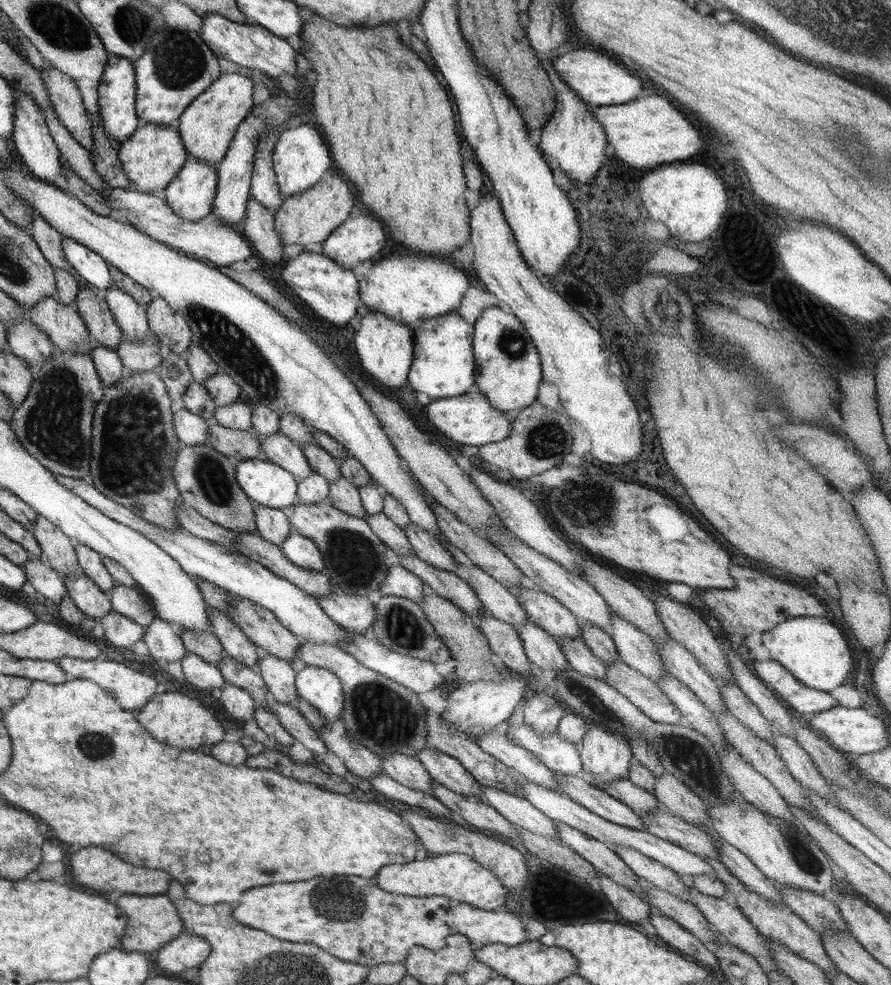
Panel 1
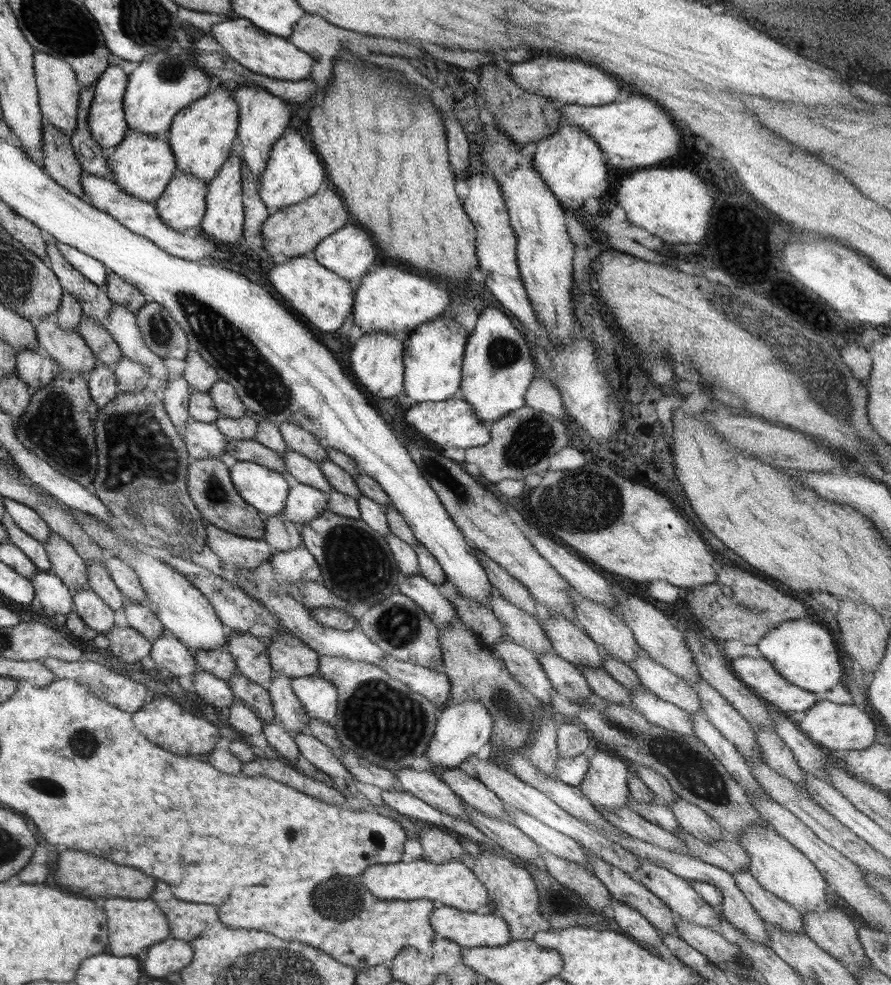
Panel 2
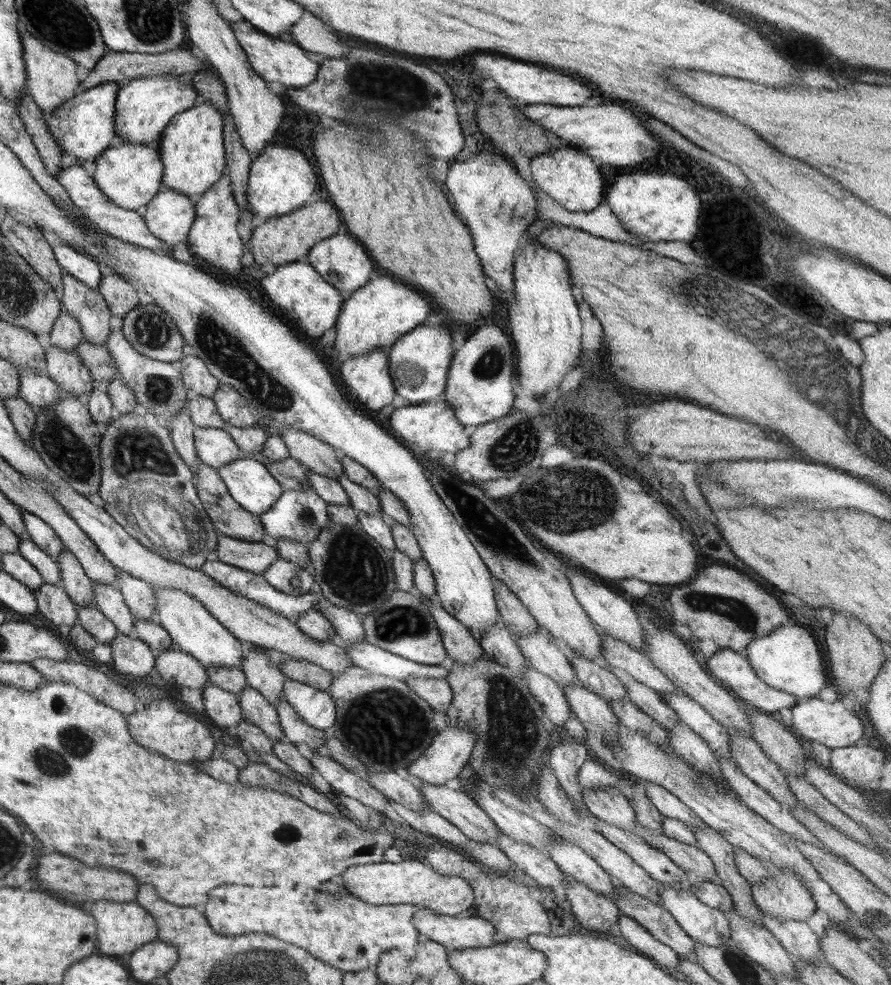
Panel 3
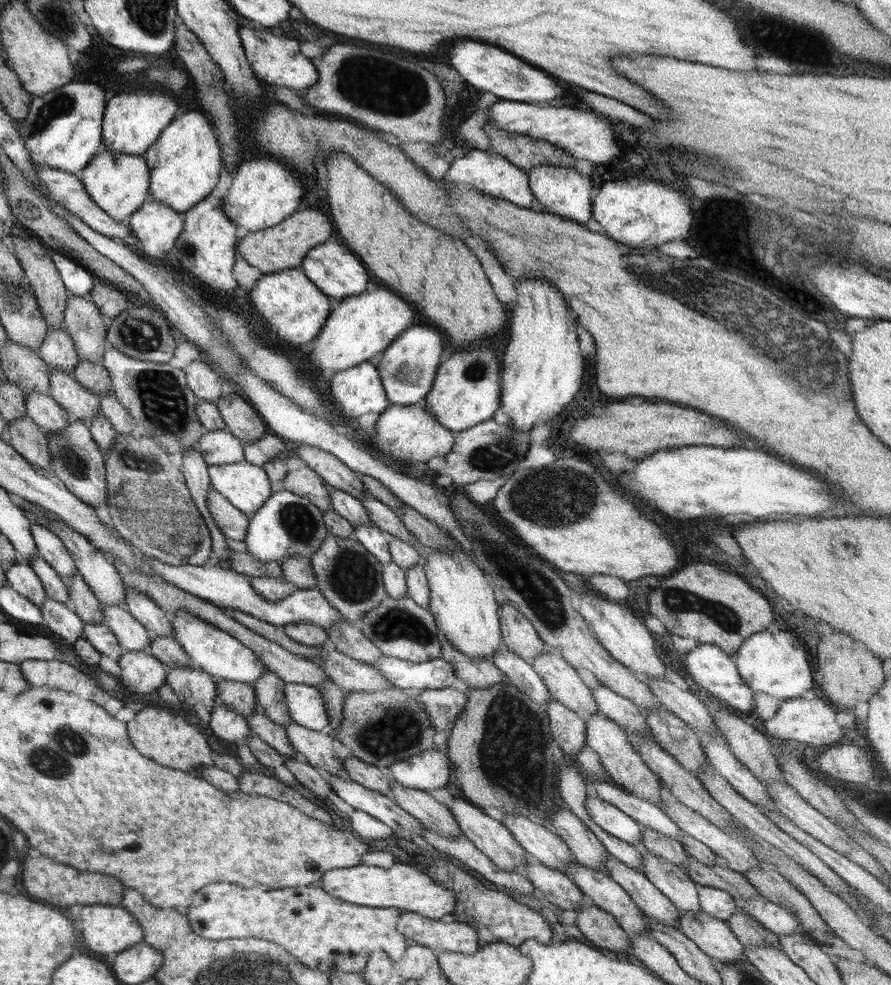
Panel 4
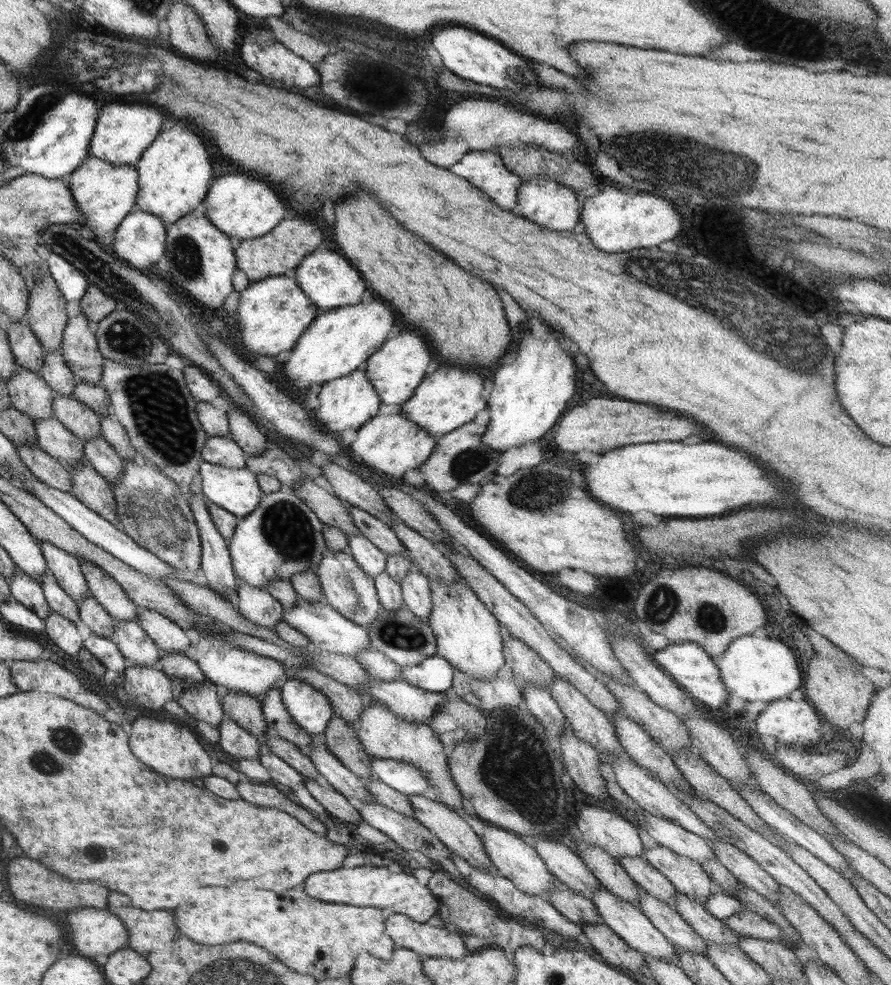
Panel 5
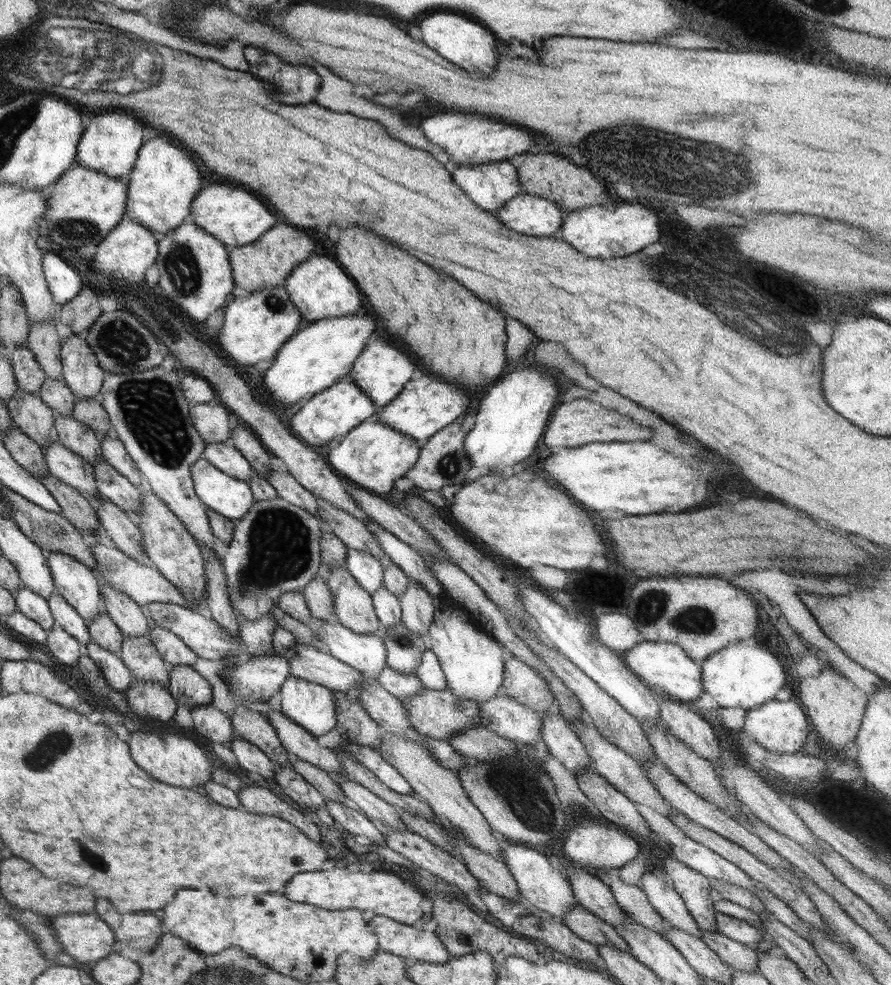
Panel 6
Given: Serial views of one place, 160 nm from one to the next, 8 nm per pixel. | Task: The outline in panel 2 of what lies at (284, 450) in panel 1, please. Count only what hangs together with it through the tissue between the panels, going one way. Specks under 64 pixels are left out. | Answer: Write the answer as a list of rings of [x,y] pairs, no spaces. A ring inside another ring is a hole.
[[[287,449],[281,456],[284,460],[284,468],[292,482],[301,483],[314,489],[319,489],[324,493],[333,490],[324,477],[321,468],[317,463],[312,463],[306,456],[300,455]]]

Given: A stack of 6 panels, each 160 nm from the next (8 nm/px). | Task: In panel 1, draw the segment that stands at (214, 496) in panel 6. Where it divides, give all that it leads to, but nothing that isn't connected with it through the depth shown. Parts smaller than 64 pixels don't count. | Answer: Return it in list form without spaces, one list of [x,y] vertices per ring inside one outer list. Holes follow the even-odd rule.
[[[256,458],[235,462],[235,478],[254,503],[276,510],[299,504],[296,478],[271,461]]]

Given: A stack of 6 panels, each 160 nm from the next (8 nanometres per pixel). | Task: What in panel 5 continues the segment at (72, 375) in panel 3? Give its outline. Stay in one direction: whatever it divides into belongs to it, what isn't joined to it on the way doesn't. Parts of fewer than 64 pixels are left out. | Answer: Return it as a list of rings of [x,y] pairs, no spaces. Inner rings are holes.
[[[57,394],[52,403],[53,416],[87,444],[102,435],[102,416],[74,396]]]

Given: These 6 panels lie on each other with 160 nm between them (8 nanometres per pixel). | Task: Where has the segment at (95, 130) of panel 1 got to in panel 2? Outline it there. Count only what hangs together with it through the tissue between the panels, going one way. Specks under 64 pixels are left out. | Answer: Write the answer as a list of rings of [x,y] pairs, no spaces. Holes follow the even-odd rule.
[[[96,82],[88,85],[80,94],[80,120],[74,129],[74,134],[68,134],[71,146],[80,161],[84,171],[114,181],[114,175],[108,166],[107,151],[91,137],[87,127],[88,110],[96,93]]]

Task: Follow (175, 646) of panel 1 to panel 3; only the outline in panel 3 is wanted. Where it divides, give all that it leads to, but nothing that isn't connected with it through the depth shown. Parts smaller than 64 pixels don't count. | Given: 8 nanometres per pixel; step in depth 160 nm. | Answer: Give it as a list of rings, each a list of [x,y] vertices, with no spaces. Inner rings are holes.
[[[165,650],[157,653],[155,660],[156,675],[162,684],[174,681],[183,688],[203,688],[209,684],[204,668],[193,656],[176,650]]]

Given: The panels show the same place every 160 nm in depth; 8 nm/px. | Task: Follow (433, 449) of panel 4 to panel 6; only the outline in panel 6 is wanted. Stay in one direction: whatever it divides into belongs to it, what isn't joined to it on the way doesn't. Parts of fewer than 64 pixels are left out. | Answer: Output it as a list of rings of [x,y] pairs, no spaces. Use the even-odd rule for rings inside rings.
[[[372,417],[347,432],[341,441],[340,446],[330,450],[327,463],[348,482],[378,496],[390,493],[395,481],[405,477],[416,465],[422,448],[411,436],[406,436],[387,424],[372,421]]]

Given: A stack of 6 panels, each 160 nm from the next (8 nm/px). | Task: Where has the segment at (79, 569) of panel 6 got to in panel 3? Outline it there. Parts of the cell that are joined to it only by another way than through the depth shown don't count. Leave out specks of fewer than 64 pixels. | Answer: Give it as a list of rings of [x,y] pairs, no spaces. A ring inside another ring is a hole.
[[[22,510],[20,512],[22,512],[22,519],[27,530],[26,537],[30,538],[40,550],[49,554],[55,561],[58,560],[59,556],[63,554],[65,546],[55,529],[44,519],[35,516],[34,513]]]

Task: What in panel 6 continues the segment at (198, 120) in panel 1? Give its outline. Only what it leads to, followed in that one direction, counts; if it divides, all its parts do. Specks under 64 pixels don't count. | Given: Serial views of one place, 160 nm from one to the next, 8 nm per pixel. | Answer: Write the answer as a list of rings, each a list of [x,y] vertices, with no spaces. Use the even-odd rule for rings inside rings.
[[[152,138],[140,147],[134,170],[126,178],[127,208],[123,220],[135,219],[150,232],[163,235],[180,226],[186,216],[190,216],[191,202],[202,186],[200,168],[192,156],[174,146],[170,138]]]

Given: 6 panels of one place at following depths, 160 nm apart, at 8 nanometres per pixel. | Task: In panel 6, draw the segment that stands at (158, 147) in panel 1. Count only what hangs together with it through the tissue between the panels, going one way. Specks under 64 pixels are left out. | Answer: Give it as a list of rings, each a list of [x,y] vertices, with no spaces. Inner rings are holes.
[[[74,164],[64,172],[58,182],[42,190],[47,195],[48,208],[44,215],[45,225],[40,228],[41,246],[46,252],[77,249],[78,256],[90,259],[120,222],[127,208],[127,183],[125,178],[108,176],[92,168]]]

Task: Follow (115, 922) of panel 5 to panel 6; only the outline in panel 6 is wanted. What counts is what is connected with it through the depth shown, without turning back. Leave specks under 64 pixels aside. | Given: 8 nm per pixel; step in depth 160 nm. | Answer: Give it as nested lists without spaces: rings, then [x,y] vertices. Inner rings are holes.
[[[72,913],[52,918],[56,936],[75,965],[85,966],[114,952],[117,940],[115,930],[100,918],[95,913]]]

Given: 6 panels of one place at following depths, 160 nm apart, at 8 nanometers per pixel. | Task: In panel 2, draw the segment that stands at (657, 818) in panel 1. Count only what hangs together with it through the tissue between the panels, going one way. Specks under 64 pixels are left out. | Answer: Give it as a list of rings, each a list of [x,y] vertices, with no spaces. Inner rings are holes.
[[[682,828],[675,835],[687,844],[692,856],[702,862],[722,868],[731,875],[739,870],[749,870],[751,858],[738,840],[728,841],[725,837],[715,842],[702,842]]]

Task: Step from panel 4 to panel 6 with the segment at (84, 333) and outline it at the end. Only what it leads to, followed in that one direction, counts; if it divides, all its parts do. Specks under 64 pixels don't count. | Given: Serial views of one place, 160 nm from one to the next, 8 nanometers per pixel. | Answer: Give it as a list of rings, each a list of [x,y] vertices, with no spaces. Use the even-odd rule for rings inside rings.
[[[74,333],[61,345],[63,381],[80,398],[97,398],[102,388],[105,370],[100,368],[98,359],[89,344]]]

